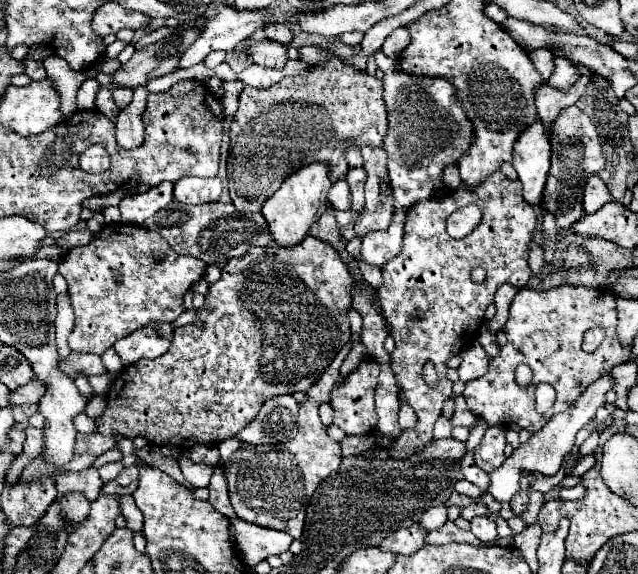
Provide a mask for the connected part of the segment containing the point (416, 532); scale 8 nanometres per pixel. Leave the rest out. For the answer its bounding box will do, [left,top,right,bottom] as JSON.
[378,524,426,556]

